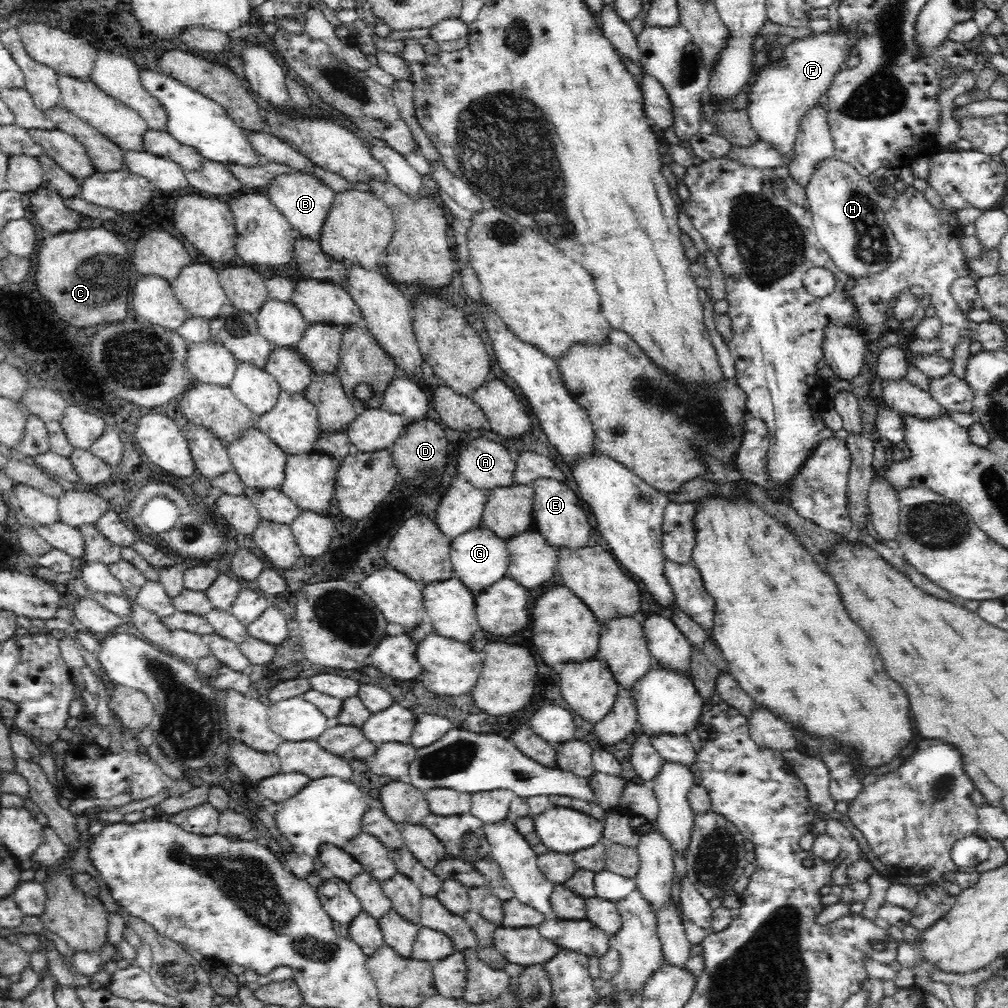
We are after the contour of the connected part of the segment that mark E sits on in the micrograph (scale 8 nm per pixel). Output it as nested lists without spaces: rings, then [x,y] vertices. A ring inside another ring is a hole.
[[[540,478],[532,482],[533,486],[533,525],[548,542],[548,545],[560,548],[580,549],[591,544],[592,526],[588,522],[588,512],[582,506],[582,499],[576,489],[569,488],[563,481]]]

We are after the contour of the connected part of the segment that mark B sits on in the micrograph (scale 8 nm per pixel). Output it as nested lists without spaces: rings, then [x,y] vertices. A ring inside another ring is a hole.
[[[294,169],[293,172],[274,176],[263,190],[294,230],[300,232],[301,236],[307,237],[308,240],[319,242],[321,228],[324,226],[325,217],[328,216],[328,210],[332,208],[336,194],[330,185],[320,180],[318,176],[312,176],[310,172]]]

